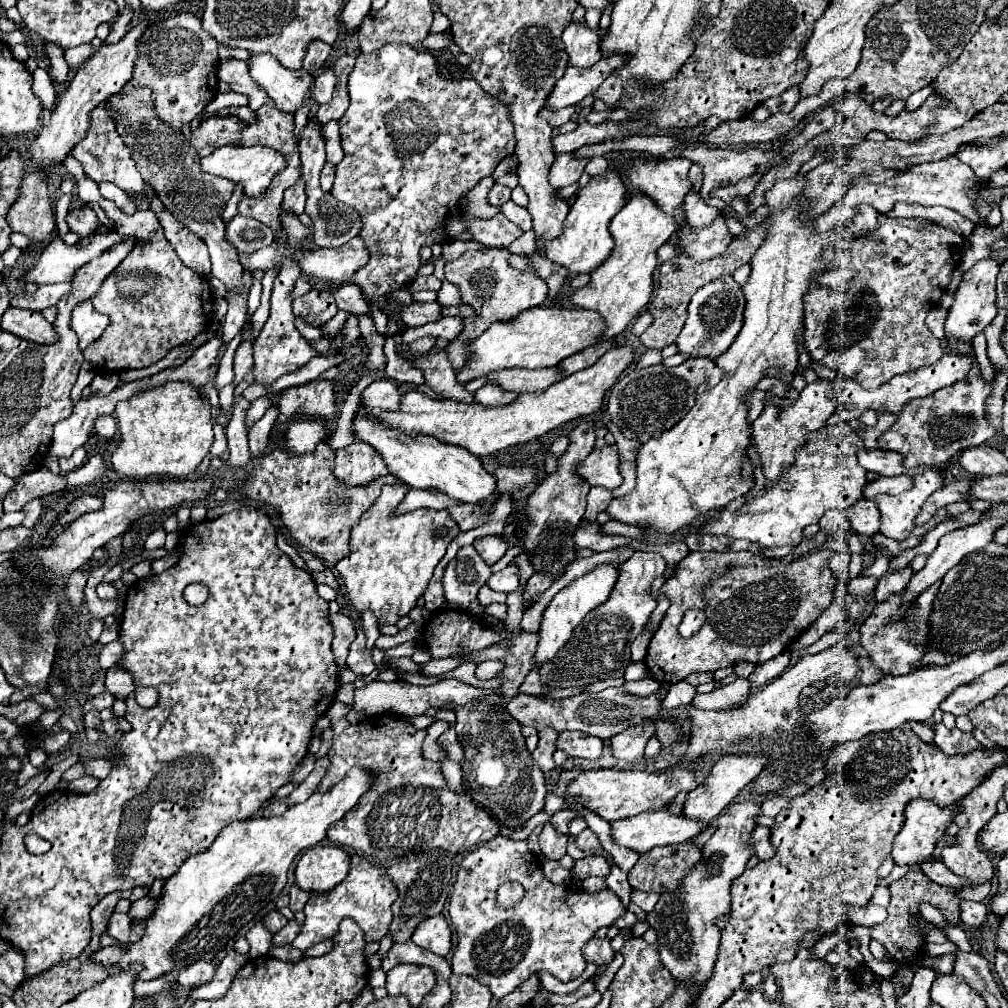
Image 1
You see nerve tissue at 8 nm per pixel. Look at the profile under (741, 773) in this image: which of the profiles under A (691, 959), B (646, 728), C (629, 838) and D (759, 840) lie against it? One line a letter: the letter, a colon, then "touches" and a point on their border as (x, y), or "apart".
A: touches (722, 811)
B: apart
C: touches (693, 820)
D: apart

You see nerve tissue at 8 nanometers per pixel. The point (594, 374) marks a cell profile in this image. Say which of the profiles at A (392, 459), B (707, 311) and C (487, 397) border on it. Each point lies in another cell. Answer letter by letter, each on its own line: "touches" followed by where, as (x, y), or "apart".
A: touches (427, 434)
B: apart
C: touches (495, 405)

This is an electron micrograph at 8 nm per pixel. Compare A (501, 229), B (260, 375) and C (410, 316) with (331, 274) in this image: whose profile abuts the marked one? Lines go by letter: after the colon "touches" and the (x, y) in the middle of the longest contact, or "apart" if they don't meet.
A: touches (366, 260)
B: touches (296, 268)
C: apart

